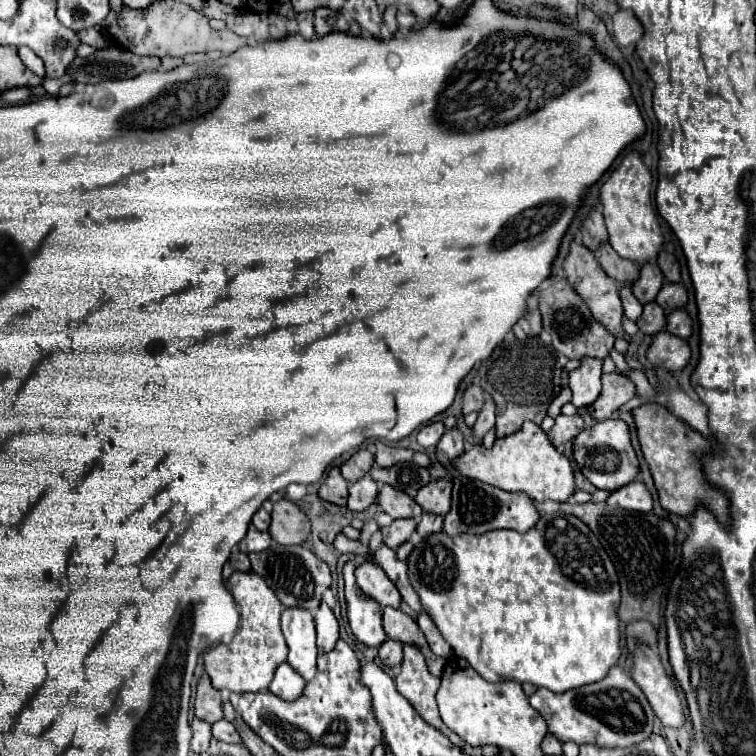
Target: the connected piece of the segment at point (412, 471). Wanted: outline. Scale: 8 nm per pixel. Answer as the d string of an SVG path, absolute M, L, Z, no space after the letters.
M397 463L395 467L387 467L387 469L373 465L369 475L373 481L387 483L395 489L405 491L411 497L415 497L417 489L429 483L429 471L417 463Z

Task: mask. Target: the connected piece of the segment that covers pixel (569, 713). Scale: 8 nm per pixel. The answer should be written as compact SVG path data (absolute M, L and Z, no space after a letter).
M617 665L611 667L607 677L599 683L583 685L565 693L553 693L541 687L529 697L529 701L547 721L549 733L561 741L575 741L577 745L593 743L597 747L627 747L653 733L653 709L643 691L637 689L635 681Z

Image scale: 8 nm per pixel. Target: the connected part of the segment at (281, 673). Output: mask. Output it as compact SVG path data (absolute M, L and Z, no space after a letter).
M281 663L269 685L269 691L285 701L295 701L301 697L303 687L305 687L305 679L295 669L291 669L289 663Z

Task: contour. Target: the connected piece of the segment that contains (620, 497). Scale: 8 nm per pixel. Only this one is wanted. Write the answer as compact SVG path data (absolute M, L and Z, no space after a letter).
M631 481L625 487L611 491L605 503L609 507L619 507L619 509L639 511L639 513L649 513L653 509L651 493L647 491L643 481Z

